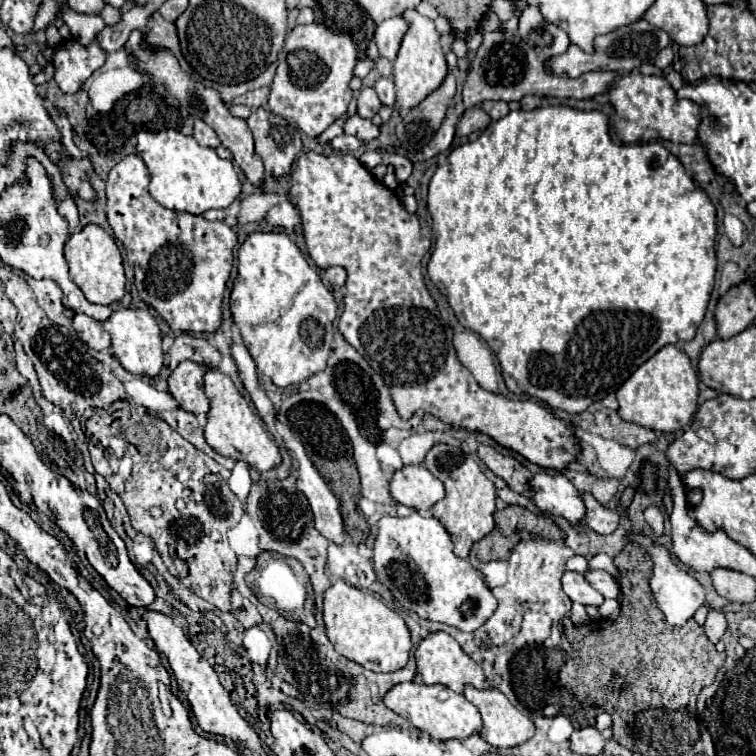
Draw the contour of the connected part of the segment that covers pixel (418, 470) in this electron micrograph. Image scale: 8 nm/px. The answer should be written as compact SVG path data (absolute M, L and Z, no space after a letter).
M406 465L394 473L390 495L410 509L430 509L444 497L444 485L424 465Z

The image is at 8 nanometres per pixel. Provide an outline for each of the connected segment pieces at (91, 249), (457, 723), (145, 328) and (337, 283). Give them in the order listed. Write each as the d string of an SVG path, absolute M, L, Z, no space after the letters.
M86 225L82 231L74 233L64 245L64 257L70 267L72 281L82 289L84 297L96 305L114 305L118 303L126 289L126 277L122 267L122 255L114 239L98 225Z
M416 681L400 683L386 693L384 705L392 709L396 715L408 719L420 731L430 733L432 739L438 739L438 741L468 739L470 735L480 733L482 729L482 717L478 709L470 701L466 701L464 695L458 695L444 685L424 685Z
M118 309L112 313L108 321L102 323L104 329L112 337L112 353L120 361L120 365L132 373L142 377L156 377L164 367L164 351L162 351L162 333L154 317L148 309Z
M328 267L324 275L334 287L342 287L346 283L346 271L342 267Z

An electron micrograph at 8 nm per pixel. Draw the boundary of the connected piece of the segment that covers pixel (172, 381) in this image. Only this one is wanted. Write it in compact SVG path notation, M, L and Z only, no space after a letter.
M194 361L180 363L168 377L168 387L172 397L180 403L184 411L194 415L208 413L208 397L204 393L204 373L206 369Z

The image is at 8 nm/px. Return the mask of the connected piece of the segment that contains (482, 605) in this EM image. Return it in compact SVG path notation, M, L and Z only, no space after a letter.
M416 511L408 517L382 517L372 561L380 583L390 589L406 611L414 611L422 619L440 621L460 631L474 631L498 607L480 571L468 559L454 555L450 533L436 517L424 519Z

